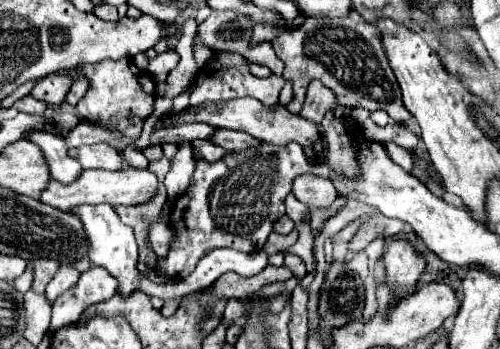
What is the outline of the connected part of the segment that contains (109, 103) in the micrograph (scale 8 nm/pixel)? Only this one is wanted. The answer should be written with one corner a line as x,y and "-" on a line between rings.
121,58
119,62
105,59
94,66
82,65
77,70
67,70
69,76
83,74
89,78
89,90
87,94
79,100
79,116
85,118
91,124
97,124
101,128
109,130
109,120
129,120
125,110
129,110
129,116
141,116
145,114
145,120
153,114
153,104
155,104
155,82
149,74
141,72
135,64
129,64
127,58

